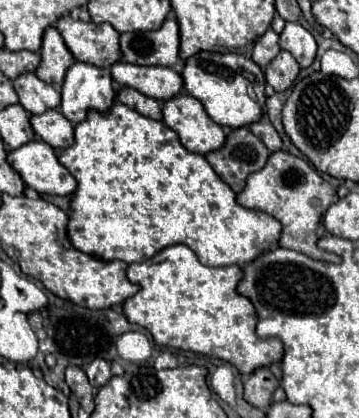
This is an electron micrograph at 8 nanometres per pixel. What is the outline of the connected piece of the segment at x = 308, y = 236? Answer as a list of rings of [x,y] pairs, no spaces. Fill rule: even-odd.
[[[287,151],[271,153],[267,165],[261,171],[251,173],[245,189],[237,195],[237,203],[241,207],[269,213],[277,221],[281,221],[281,225],[283,225],[283,233],[279,239],[281,247],[293,249],[293,251],[305,253],[313,259],[321,259],[321,261],[329,261],[329,263],[339,263],[341,257],[319,249],[317,241],[323,237],[321,219],[323,219],[325,211],[329,209],[329,205],[333,205],[337,201],[339,201],[337,191],[313,167],[305,159],[299,159]]]

